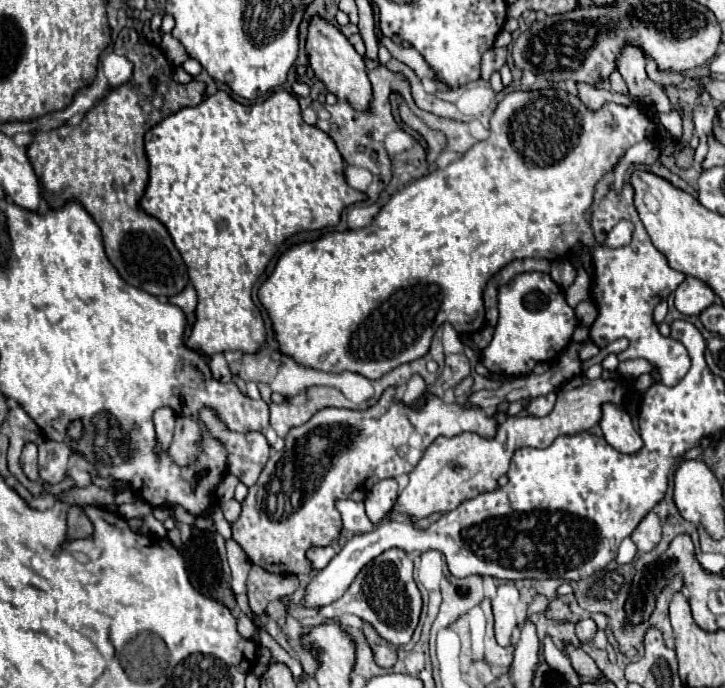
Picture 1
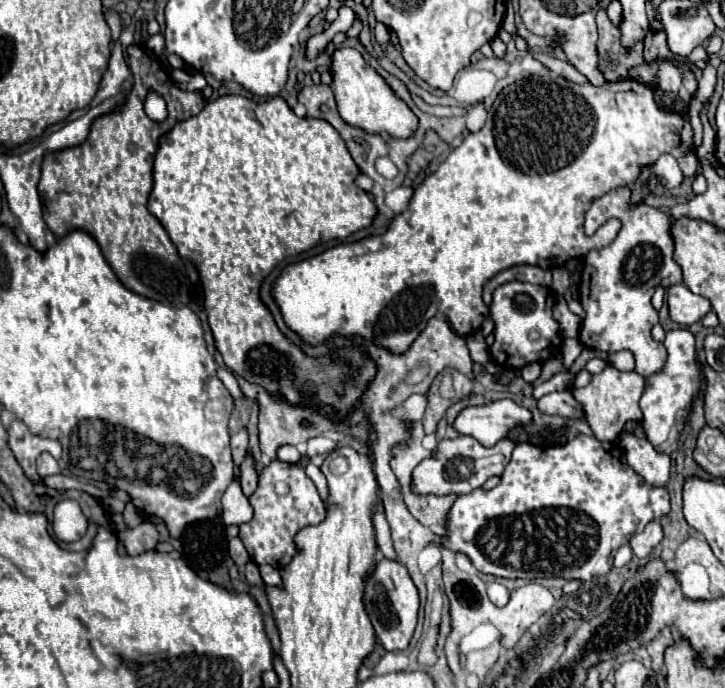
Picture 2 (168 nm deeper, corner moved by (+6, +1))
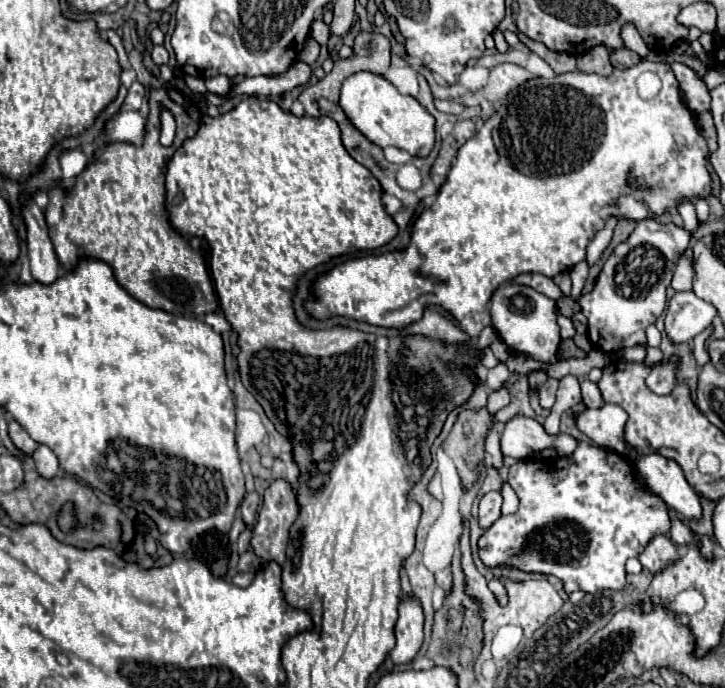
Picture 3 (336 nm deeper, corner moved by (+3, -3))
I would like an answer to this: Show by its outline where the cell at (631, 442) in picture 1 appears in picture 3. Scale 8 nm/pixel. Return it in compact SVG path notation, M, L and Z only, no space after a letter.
M648 454L638 460L638 470L646 476L646 482L658 496L682 514L686 520L702 518L700 496L690 488L684 478L684 472L676 460L668 460L660 454Z

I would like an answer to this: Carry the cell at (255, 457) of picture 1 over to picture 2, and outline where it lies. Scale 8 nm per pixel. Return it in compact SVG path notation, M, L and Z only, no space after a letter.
M247 452L245 460L241 462L241 488L245 492L245 496L249 496L255 488L257 488L257 468L255 468L255 460L253 454Z

